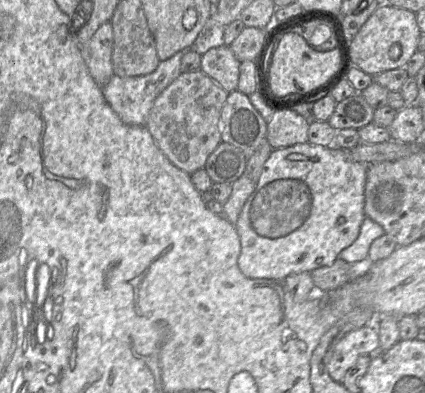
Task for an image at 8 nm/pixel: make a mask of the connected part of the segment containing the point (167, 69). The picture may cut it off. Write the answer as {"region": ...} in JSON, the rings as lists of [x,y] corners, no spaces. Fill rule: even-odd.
{"region":[[[185,48],[169,59],[160,61],[156,70],[147,75],[119,77],[114,74],[109,82],[102,87],[106,101],[125,124],[135,126],[147,125],[149,113],[155,99],[182,73],[181,59],[190,49],[192,48]]]}

